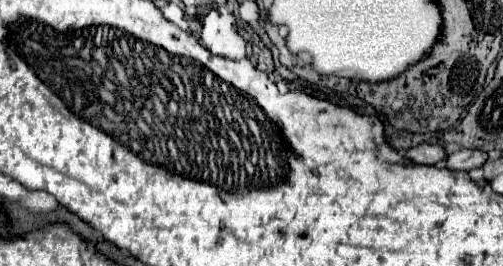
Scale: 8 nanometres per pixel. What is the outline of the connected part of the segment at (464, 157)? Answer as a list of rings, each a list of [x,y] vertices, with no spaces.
[[[457,150],[453,154],[447,154],[445,158],[445,166],[449,170],[473,170],[473,168],[481,168],[487,160],[485,152],[479,150]]]

